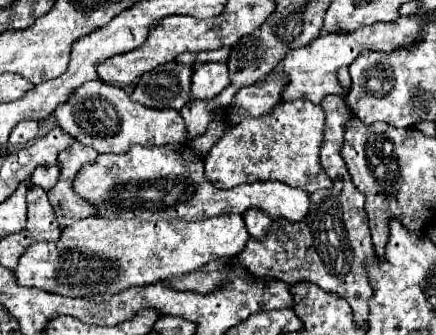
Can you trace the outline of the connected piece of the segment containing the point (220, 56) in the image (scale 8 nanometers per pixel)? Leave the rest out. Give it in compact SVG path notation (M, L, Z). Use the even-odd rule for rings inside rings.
M230 48L222 50L210 50L210 52L184 52L182 56L176 56L172 62L162 64L154 68L152 72L146 72L140 76L134 92L130 94L130 100L140 102L148 108L174 108L180 110L184 104L190 102L190 80L192 80L192 66L194 62L226 62Z

